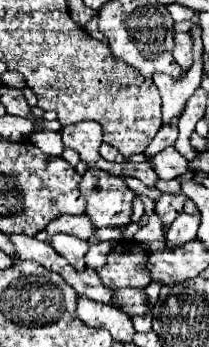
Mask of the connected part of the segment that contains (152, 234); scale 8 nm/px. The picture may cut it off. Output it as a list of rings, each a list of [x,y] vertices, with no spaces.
[[[153,214],[147,222],[145,228],[141,228],[137,234],[135,234],[135,242],[145,246],[145,250],[151,254],[151,252],[157,252],[157,250],[163,250],[165,248],[165,240],[163,240],[163,224],[161,220]]]

